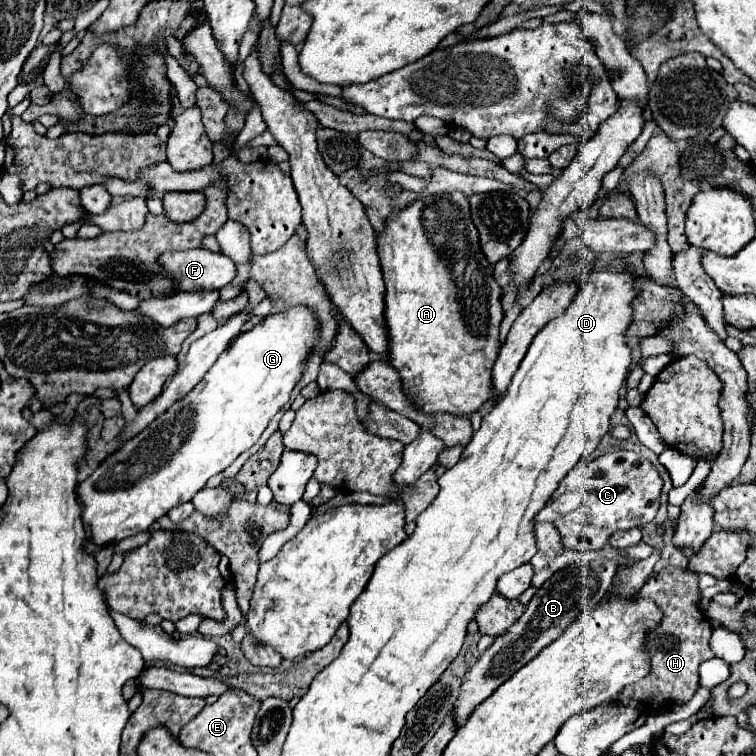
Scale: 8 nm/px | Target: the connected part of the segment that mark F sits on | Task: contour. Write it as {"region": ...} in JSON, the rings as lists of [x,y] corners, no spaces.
{"region":[[[205,248],[163,252],[159,264],[175,282],[175,290],[183,292],[221,290],[235,278],[235,264],[223,252]]]}

